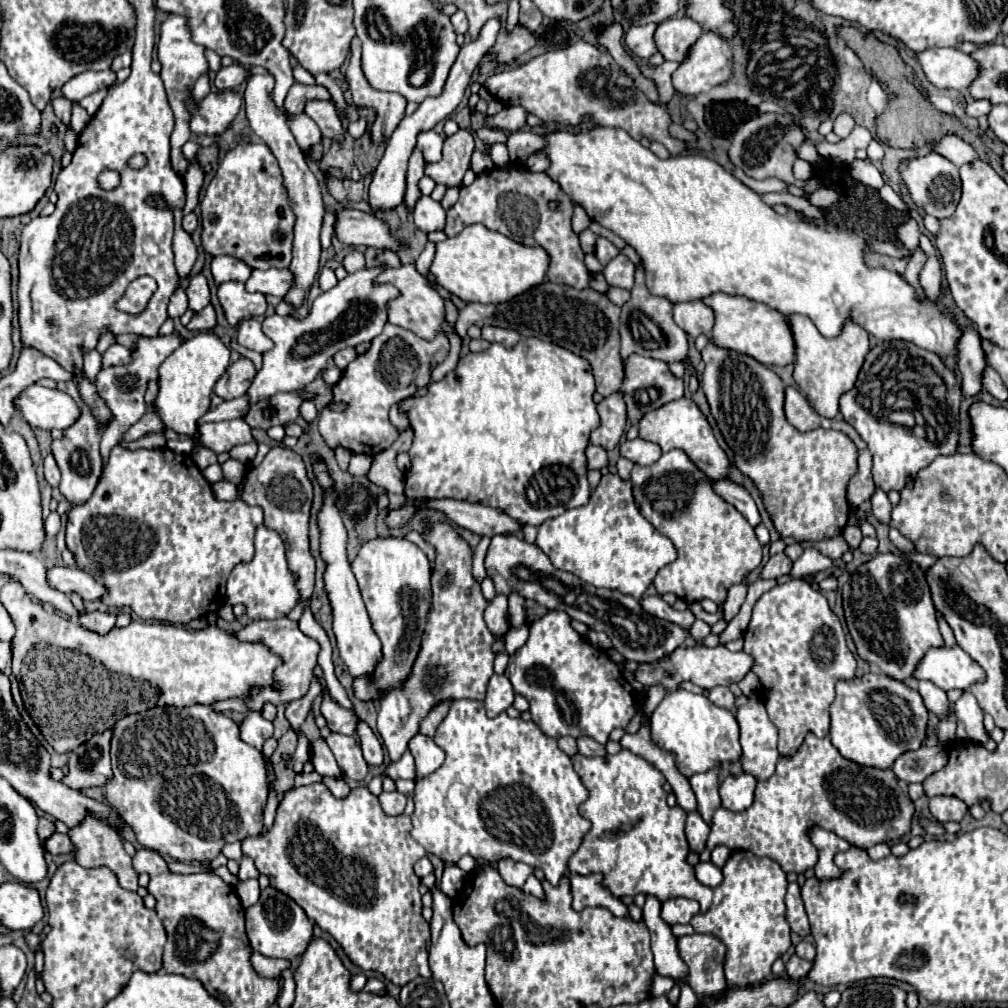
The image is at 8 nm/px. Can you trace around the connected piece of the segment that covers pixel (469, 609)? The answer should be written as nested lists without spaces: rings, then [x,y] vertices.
[[[428,522],[420,534],[436,550],[436,566],[432,570],[432,608],[426,618],[420,652],[414,660],[410,676],[404,678],[400,686],[392,688],[380,702],[378,732],[382,734],[392,762],[400,760],[410,738],[416,736],[420,722],[434,706],[458,698],[484,700],[488,680],[494,674],[492,664],[496,658],[492,644],[498,638],[484,622],[488,600],[472,576],[470,544],[448,522]]]

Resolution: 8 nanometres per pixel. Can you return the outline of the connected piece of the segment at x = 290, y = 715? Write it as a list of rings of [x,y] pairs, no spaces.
[[[314,680],[306,696],[302,696],[302,698],[298,698],[298,700],[294,700],[294,702],[288,704],[288,708],[286,708],[286,718],[290,720],[292,728],[300,728],[300,724],[304,722],[306,714],[308,714],[310,708],[312,708],[312,702],[314,702],[314,698],[316,698],[318,694],[320,694],[320,684],[316,684],[316,680]]]

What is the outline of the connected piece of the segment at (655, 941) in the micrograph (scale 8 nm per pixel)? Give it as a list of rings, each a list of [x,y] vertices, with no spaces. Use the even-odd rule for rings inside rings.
[[[646,896],[646,904],[642,908],[644,922],[652,936],[652,954],[654,966],[660,976],[672,978],[676,984],[684,984],[688,976],[688,966],[680,960],[676,948],[676,936],[672,934],[670,926],[660,918],[660,900],[656,896]]]

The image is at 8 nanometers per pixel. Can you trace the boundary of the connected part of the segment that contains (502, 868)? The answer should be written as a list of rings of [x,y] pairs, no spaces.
[[[500,860],[496,870],[500,872],[502,880],[504,880],[508,886],[516,886],[516,888],[520,888],[520,886],[524,884],[524,880],[534,872],[528,864],[514,862],[514,860]]]

